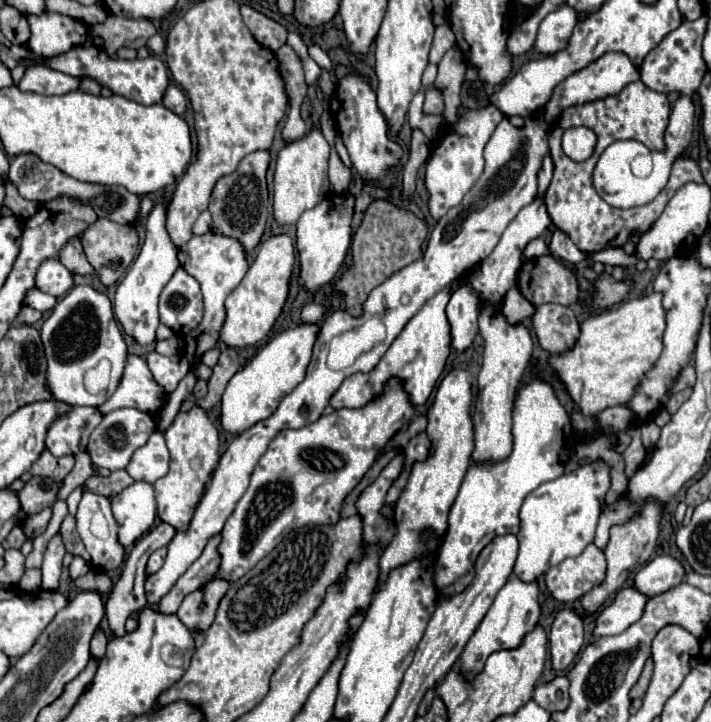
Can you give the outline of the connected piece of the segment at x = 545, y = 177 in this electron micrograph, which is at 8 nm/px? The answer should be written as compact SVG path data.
M544 156L542 166L540 166L540 176L538 176L538 194L540 196L544 196L544 192L550 184L550 178L552 178L552 160L550 160L550 156Z

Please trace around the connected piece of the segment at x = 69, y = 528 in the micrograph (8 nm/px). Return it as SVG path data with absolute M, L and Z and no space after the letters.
M66 516L64 522L62 522L62 528L60 528L60 534L62 534L62 540L64 540L64 546L66 546L66 552L74 554L74 556L82 556L86 562L90 562L90 554L86 552L76 528L74 528L74 516Z

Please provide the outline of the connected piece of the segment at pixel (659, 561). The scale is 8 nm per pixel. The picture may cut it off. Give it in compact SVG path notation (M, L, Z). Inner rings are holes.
M662 554L638 570L638 574L634 576L634 586L642 594L652 598L656 594L662 594L678 586L684 580L684 574L686 572L680 560L676 560L674 556Z

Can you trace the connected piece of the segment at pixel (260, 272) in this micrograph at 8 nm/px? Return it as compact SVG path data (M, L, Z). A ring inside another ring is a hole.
M286 234L272 236L260 244L258 256L248 268L246 276L236 286L236 290L226 298L226 322L220 334L226 346L244 348L254 346L256 342L266 338L286 302L292 270L294 270L294 242L290 236Z

